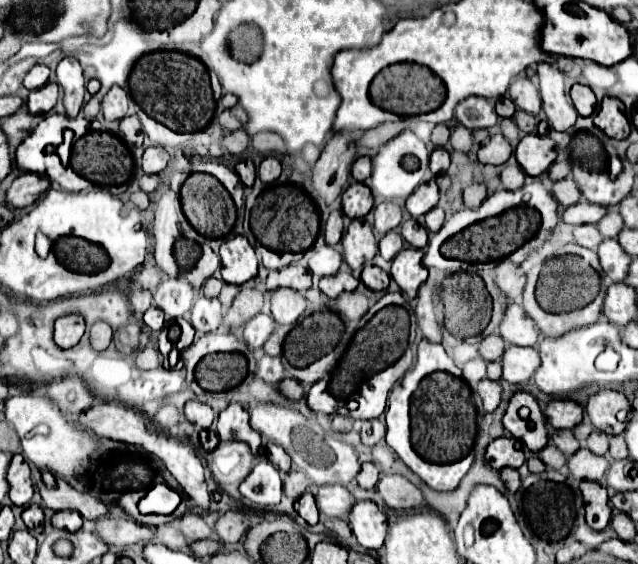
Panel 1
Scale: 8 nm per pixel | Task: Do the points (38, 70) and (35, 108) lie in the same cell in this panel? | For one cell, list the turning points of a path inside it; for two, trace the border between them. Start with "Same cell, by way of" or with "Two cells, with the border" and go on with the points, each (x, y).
Two cells, with the border (31, 91), (41, 89), (43, 85), (46, 85), (49, 82)

